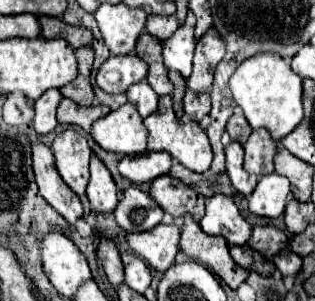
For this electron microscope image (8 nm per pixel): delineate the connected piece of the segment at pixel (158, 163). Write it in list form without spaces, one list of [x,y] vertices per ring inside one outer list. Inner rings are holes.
[[[147,151],[145,155],[125,155],[119,163],[119,171],[123,177],[127,177],[131,183],[147,183],[155,177],[169,173],[171,161],[169,153],[165,151]]]

